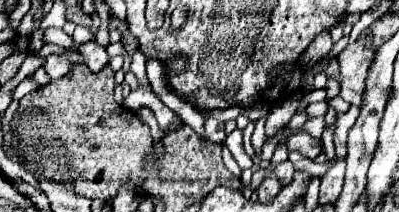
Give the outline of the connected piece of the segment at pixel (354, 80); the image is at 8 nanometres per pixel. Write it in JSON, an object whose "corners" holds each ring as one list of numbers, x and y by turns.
{"corners":[[364,40,350,42,336,58,340,66,340,86,342,86,340,96,358,108,362,106,362,92,364,92,362,84,372,58,374,58,372,46]]}

